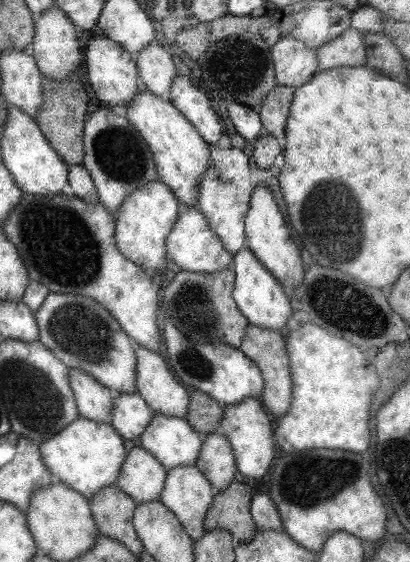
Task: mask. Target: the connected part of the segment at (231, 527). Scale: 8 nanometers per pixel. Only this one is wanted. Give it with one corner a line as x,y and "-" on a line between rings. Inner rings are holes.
233,481
227,488
214,491
214,499
211,502
211,507
206,512
205,531
223,529
231,533
231,536
235,537
235,540
239,541
240,544
252,541
257,527
254,525
254,521
251,521
250,503
251,485
247,481

